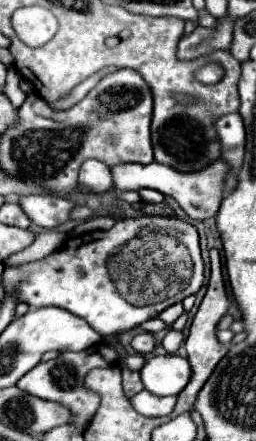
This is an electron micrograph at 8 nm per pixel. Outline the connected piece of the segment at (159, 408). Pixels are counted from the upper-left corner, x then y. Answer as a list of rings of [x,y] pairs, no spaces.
[[[140,391],[130,399],[132,407],[146,415],[146,417],[160,417],[160,415],[170,415],[170,411],[174,409],[174,397],[158,397],[152,395],[150,391]]]

